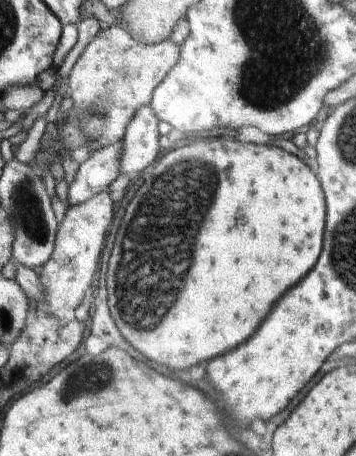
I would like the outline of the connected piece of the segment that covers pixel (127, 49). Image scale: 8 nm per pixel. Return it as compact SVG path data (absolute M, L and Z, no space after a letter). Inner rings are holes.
M118 23L98 31L98 35L76 59L68 78L73 109L82 115L80 125L86 139L84 150L93 154L123 139L136 109L151 103L154 89L178 63L178 57L180 46L172 41L164 40L152 45L138 43Z

